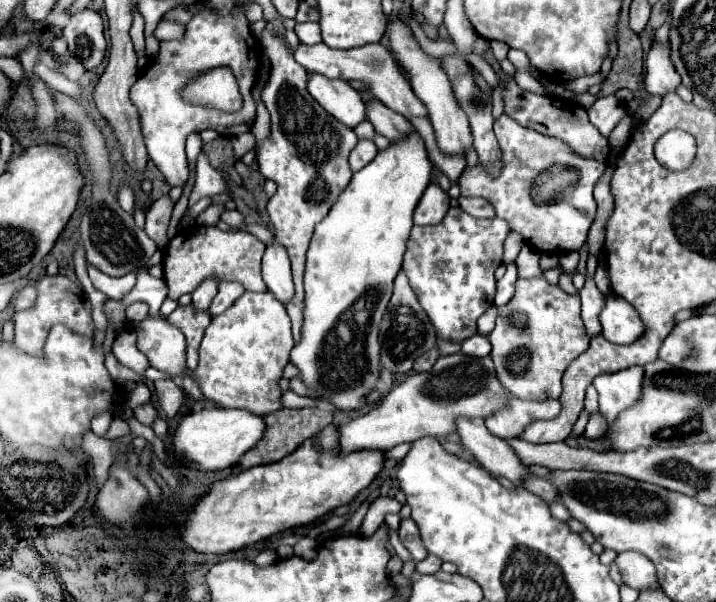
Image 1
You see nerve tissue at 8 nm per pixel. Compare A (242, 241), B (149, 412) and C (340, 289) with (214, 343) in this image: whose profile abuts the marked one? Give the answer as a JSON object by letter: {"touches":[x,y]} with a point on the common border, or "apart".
{"A":{"touches":[255,291]},"B":"apart","C":{"touches":[290,351]}}

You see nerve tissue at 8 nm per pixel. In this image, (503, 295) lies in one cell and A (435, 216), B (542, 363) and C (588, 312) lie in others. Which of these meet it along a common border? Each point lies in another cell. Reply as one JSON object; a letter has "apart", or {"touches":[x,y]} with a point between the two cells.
{"A":"apart","B":{"touches":[512,296]},"C":"apart"}

